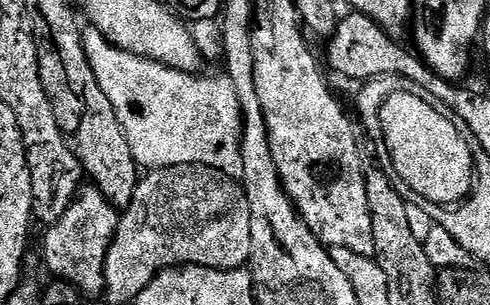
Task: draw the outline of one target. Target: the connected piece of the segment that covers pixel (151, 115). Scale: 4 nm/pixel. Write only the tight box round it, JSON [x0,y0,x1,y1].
[83,25,243,176]

